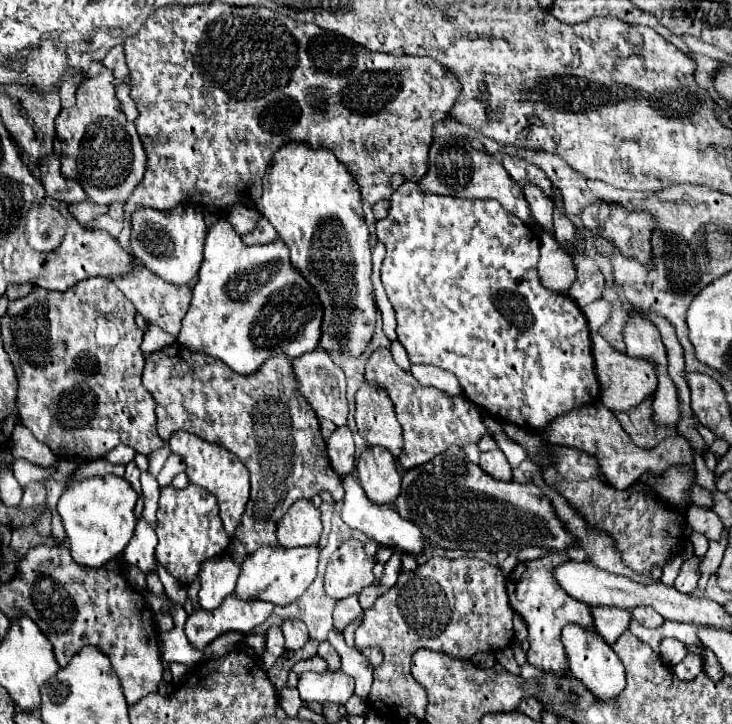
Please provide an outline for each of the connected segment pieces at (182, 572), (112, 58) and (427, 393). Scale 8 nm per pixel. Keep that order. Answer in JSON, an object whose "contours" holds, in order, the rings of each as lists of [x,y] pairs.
{"contours":[[[[189,484],[183,490],[177,490],[173,486],[161,488],[161,498],[159,498],[159,510],[157,510],[157,550],[155,556],[159,564],[181,584],[191,584],[205,560],[211,560],[219,554],[223,554],[231,542],[227,532],[223,530],[223,522],[219,518],[219,506],[217,498],[195,486]]],[[[113,46],[113,48],[107,52],[107,56],[103,58],[103,66],[109,68],[109,70],[113,70],[113,74],[115,74],[115,86],[119,86],[121,80],[129,74],[123,46]]],[[[377,348],[375,352],[371,352],[371,358],[367,360],[365,366],[365,378],[367,382],[375,382],[377,386],[383,386],[395,404],[397,420],[403,428],[403,450],[397,458],[403,470],[433,460],[433,456],[445,452],[453,444],[457,446],[477,444],[479,438],[487,434],[479,416],[479,408],[471,400],[467,400],[463,394],[449,396],[437,388],[421,386],[411,372],[399,368],[393,362],[389,348]]]]}

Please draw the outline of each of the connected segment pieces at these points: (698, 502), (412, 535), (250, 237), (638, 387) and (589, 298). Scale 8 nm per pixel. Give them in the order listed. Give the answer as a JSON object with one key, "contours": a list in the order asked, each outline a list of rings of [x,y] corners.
{"contours":[[[[693,480],[693,484],[689,486],[689,496],[691,496],[691,502],[693,502],[695,506],[701,506],[701,508],[713,508],[713,504],[715,504],[713,494],[711,494],[709,490],[701,488],[695,480]]],[[[353,474],[341,476],[341,482],[343,482],[343,488],[345,488],[345,498],[343,498],[343,508],[341,508],[341,520],[349,528],[367,534],[371,540],[375,540],[375,542],[379,542],[383,546],[393,546],[399,552],[407,552],[407,554],[419,558],[419,562],[423,562],[423,556],[419,552],[425,546],[425,538],[421,536],[421,532],[419,532],[419,528],[415,524],[411,524],[405,518],[401,518],[393,510],[393,506],[371,502],[367,498],[367,494],[363,492],[363,488],[359,486],[359,480]]],[[[261,216],[261,220],[257,222],[257,226],[243,236],[243,242],[249,244],[249,246],[255,246],[255,244],[267,244],[267,242],[273,242],[277,238],[277,230],[267,222],[265,216]]],[[[593,334],[593,358],[595,358],[595,372],[601,384],[601,402],[611,406],[611,410],[627,410],[627,406],[635,406],[647,394],[653,394],[657,388],[657,370],[653,362],[643,358],[631,358],[627,354],[617,352],[601,334]]],[[[577,252],[573,256],[573,262],[575,262],[575,268],[577,268],[577,280],[573,282],[569,296],[577,302],[577,306],[591,304],[597,298],[601,298],[605,278],[603,278],[601,270],[597,268],[597,264],[591,262],[585,254]]]]}

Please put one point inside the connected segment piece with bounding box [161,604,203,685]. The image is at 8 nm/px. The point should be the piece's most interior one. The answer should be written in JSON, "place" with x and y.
{"place":[175,647]}

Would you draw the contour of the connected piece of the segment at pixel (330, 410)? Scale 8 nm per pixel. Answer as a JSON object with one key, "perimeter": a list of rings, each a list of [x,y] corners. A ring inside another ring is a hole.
{"perimeter":[[[315,348],[299,358],[293,360],[295,374],[299,378],[299,390],[305,394],[307,402],[315,408],[319,418],[331,420],[335,426],[347,424],[347,398],[345,398],[345,374],[343,370],[331,360],[329,352],[323,348]]]}

